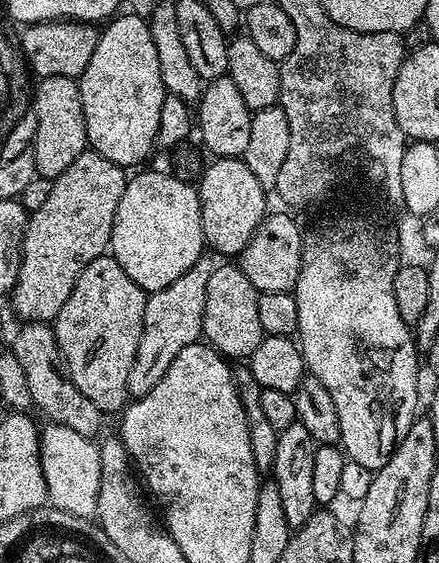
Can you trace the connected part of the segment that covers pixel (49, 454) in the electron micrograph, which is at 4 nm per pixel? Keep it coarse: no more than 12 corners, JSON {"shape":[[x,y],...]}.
{"shape":[[47,422],[39,453],[50,507],[98,513],[99,444]]}

